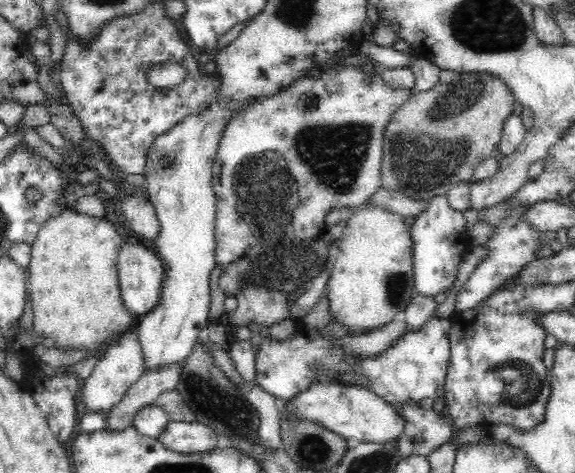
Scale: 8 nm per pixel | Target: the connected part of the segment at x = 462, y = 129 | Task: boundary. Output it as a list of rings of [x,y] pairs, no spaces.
[[[468,72],[460,75],[459,79],[456,79],[452,83],[438,83],[435,88],[427,90],[426,92],[414,92],[412,96],[403,101],[403,104],[392,113],[386,128],[383,133],[383,160],[381,168],[381,184],[385,190],[400,192],[408,196],[408,198],[414,201],[430,201],[434,196],[446,195],[454,186],[461,183],[471,183],[471,179],[474,176],[474,171],[479,165],[483,164],[485,159],[495,154],[495,150],[501,141],[503,125],[506,118],[510,116],[512,111],[512,105],[515,102],[513,92],[509,89],[508,85],[504,83],[504,80],[500,76],[494,76],[493,73],[488,72]]]

